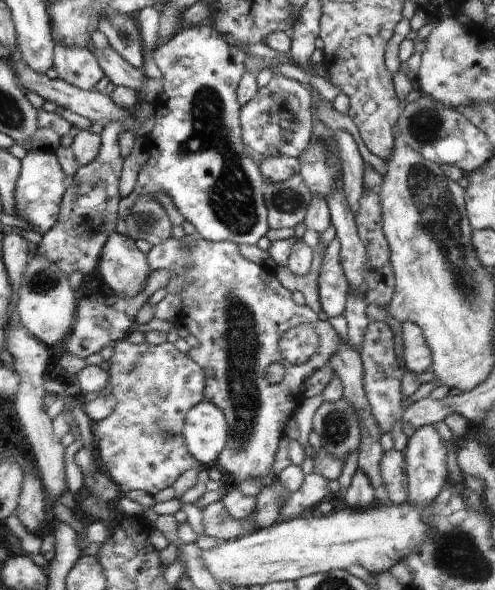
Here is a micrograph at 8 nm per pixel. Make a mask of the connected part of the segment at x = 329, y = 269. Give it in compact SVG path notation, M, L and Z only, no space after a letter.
M337 237L332 239L324 253L322 267L318 273L318 291L321 309L328 317L344 313L349 285L340 267L340 241Z

